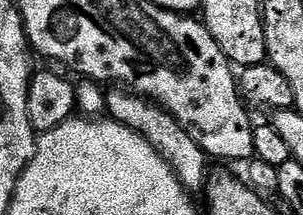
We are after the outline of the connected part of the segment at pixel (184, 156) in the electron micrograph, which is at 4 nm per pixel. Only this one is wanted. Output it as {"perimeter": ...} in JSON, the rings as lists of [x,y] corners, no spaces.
{"perimeter":[[[113,88],[107,94],[107,114],[112,121],[119,123],[120,126],[125,126],[129,130],[143,135],[148,143],[159,152],[162,160],[173,169],[174,174],[186,191],[200,191],[204,187],[207,177],[207,169],[205,170],[207,155],[205,151],[201,150],[191,140],[186,130],[164,109],[124,88]]]}

